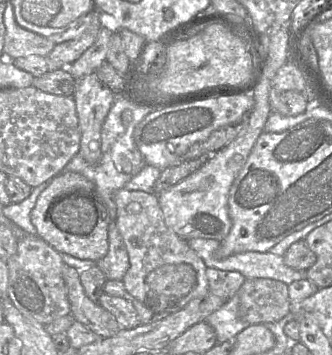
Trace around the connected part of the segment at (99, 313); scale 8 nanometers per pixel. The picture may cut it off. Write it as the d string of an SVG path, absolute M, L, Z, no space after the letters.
M65 264L62 275L67 288L71 315L78 322L102 338L115 336L122 330L111 313L86 295L81 284L80 271Z

